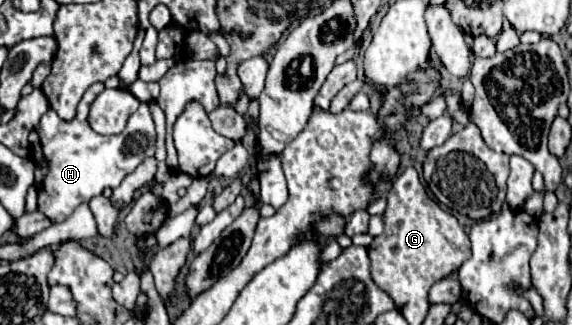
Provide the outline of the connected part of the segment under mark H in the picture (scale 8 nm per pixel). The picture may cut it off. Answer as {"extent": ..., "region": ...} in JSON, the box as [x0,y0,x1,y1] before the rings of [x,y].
{"extent":[37,83,155,223],"region":[[[103,83],[91,85],[81,97],[77,115],[71,121],[61,119],[53,109],[49,109],[39,121],[37,133],[41,139],[43,155],[49,161],[49,173],[39,187],[37,209],[51,223],[65,221],[75,211],[75,207],[101,195],[105,187],[115,189],[125,179],[125,175],[129,175],[145,157],[155,155],[155,125],[147,103],[139,105],[119,135],[99,135],[89,127],[89,107],[103,89]]]}

